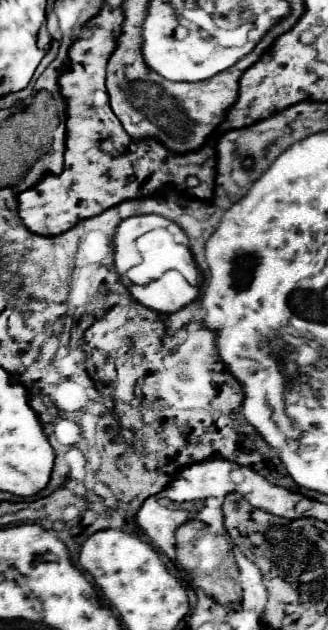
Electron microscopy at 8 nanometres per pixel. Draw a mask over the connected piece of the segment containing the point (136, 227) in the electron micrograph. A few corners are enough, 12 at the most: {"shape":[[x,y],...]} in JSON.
{"shape":[[162,215],[124,219],[114,235],[114,265],[120,277],[142,257],[135,248],[140,235],[164,227],[178,243],[184,231]]}

